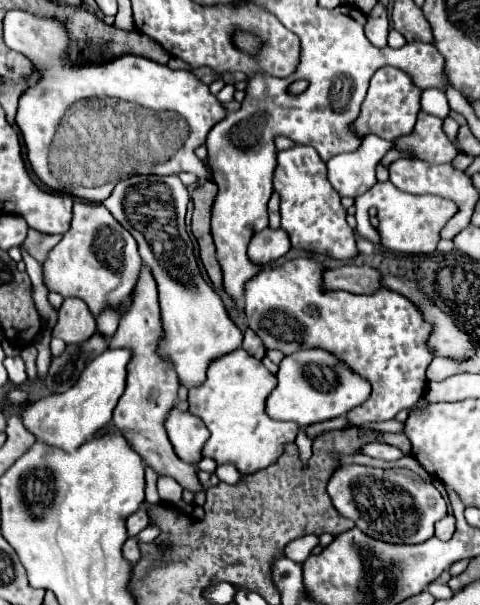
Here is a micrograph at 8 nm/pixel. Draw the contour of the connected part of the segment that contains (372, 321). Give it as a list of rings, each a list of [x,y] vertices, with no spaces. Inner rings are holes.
[[[311,258],[287,260],[283,266],[261,270],[245,284],[245,314],[249,326],[259,334],[265,348],[281,350],[283,354],[293,354],[295,350],[321,348],[341,362],[345,362],[355,374],[371,384],[371,396],[357,408],[347,412],[351,424],[381,422],[395,418],[397,412],[409,410],[419,402],[425,390],[425,368],[431,362],[427,350],[427,338],[431,334],[431,324],[419,316],[415,304],[405,296],[389,290],[377,290],[367,296],[357,296],[349,292],[321,292],[321,272],[323,268]]]

